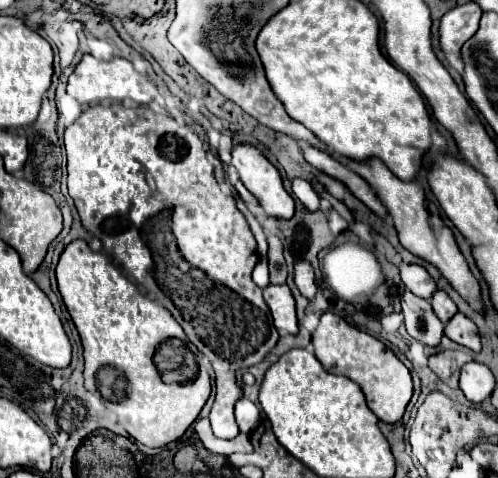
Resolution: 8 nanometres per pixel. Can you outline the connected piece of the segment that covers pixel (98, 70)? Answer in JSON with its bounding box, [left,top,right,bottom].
[68,54,158,106]

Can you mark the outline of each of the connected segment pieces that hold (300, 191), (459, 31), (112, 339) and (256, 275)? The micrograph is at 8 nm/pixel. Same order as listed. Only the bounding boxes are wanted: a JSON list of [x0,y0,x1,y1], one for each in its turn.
[[292,178,320,212],[440,2,482,54],[56,240,210,448],[252,258,270,288]]

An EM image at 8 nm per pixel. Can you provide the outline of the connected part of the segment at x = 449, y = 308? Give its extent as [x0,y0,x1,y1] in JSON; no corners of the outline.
[430,290,458,324]

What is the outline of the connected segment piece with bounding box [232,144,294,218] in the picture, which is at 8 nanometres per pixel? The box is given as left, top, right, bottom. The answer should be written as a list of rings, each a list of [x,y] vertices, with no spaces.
[[[252,144],[232,148],[232,166],[238,170],[242,184],[258,198],[268,216],[294,216],[294,198],[284,190],[278,168]]]

